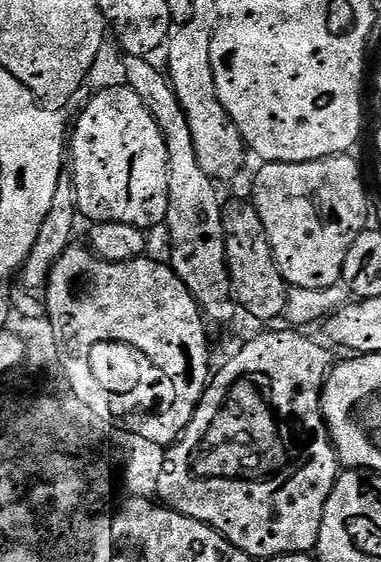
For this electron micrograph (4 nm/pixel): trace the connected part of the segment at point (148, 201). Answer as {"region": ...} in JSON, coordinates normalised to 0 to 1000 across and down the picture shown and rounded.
{"region":[[[336,151],[286,153],[278,160],[265,160],[234,183],[223,189],[223,198],[202,210],[202,226],[192,231],[192,263],[186,256],[186,308],[197,327],[202,329],[202,370],[215,390],[236,388],[236,397],[260,395],[310,395],[312,399],[344,399],[346,402],[367,402],[373,406],[394,406],[391,402],[423,402],[438,384],[438,370],[444,368],[444,329],[438,327],[438,313],[444,311],[444,279],[438,278],[438,256],[428,249],[423,231],[412,224],[412,217],[396,206],[396,199],[375,185],[375,178]]]}

